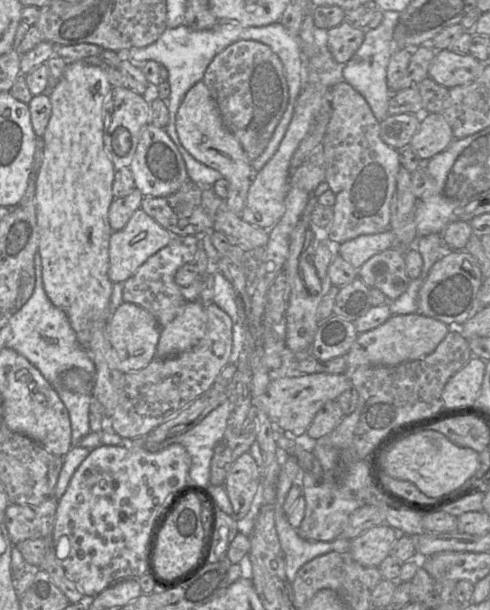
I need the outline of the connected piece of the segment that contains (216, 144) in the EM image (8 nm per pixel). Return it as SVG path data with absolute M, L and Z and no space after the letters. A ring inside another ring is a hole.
M203 81L197 82L186 93L176 115L176 131L183 147L193 158L217 170L229 182L226 206L233 213L240 215L255 174L252 161L248 159L239 141L224 124L209 89Z

